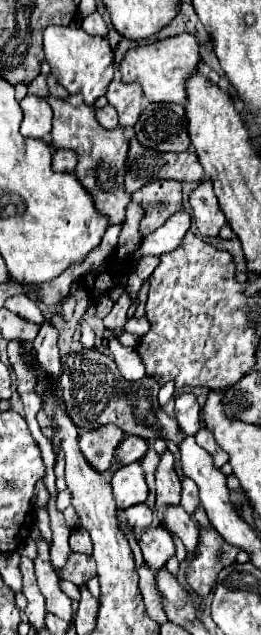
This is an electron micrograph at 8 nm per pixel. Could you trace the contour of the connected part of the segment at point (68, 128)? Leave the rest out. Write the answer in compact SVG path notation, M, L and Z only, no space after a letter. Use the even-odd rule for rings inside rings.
M80 94L68 96L66 100L60 98L46 98L54 110L52 118L52 142L54 148L70 148L78 154L76 178L80 184L90 192L98 212L106 216L112 224L124 224L126 220L126 206L130 202L130 194L124 192L124 174L126 174L126 152L128 152L128 138L124 136L122 128L106 130L94 118L94 108L86 106Z

